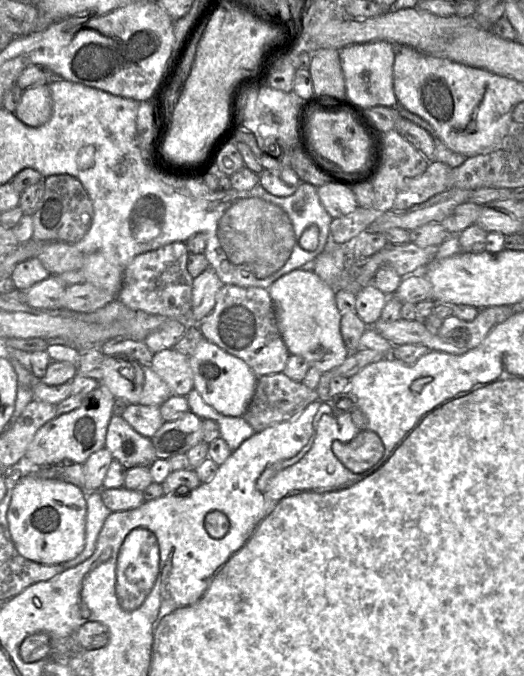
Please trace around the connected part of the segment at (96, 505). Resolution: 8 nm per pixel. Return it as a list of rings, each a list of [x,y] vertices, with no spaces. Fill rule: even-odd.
[[[100,491],[87,493],[85,545],[75,558],[62,563],[64,569],[69,569],[80,564],[94,553],[98,535],[110,513],[112,513],[111,510],[102,501]]]

